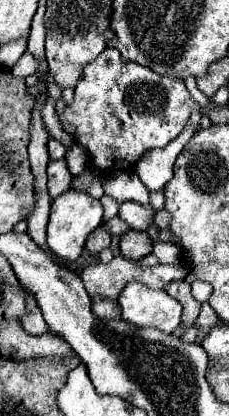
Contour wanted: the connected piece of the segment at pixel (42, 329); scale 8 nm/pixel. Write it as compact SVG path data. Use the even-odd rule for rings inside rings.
M28 293L28 311L26 315L20 319L22 321L22 327L30 333L30 335L42 335L42 333L48 333L48 325L44 323L44 317L42 317L42 311L34 299L32 293Z

